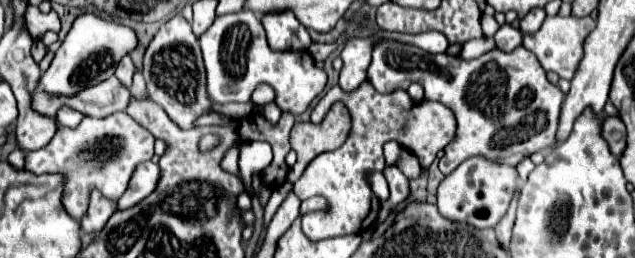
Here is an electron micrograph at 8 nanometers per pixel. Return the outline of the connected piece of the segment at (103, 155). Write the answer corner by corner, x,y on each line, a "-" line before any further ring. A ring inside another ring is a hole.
114,112
106,118
84,118
76,128
58,128
50,144
28,152
26,170
66,174
62,206
74,220
80,220
88,210
92,190
100,190
108,200
118,200
126,192
134,168
152,156
154,136
126,112

